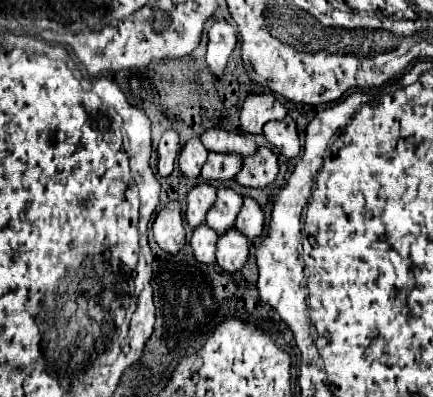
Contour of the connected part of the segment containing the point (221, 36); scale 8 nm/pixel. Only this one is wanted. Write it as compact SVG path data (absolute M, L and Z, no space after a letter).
M214 22L214 26L208 32L208 52L206 52L206 62L212 70L214 76L224 76L228 58L236 46L236 34L234 28L228 22Z

